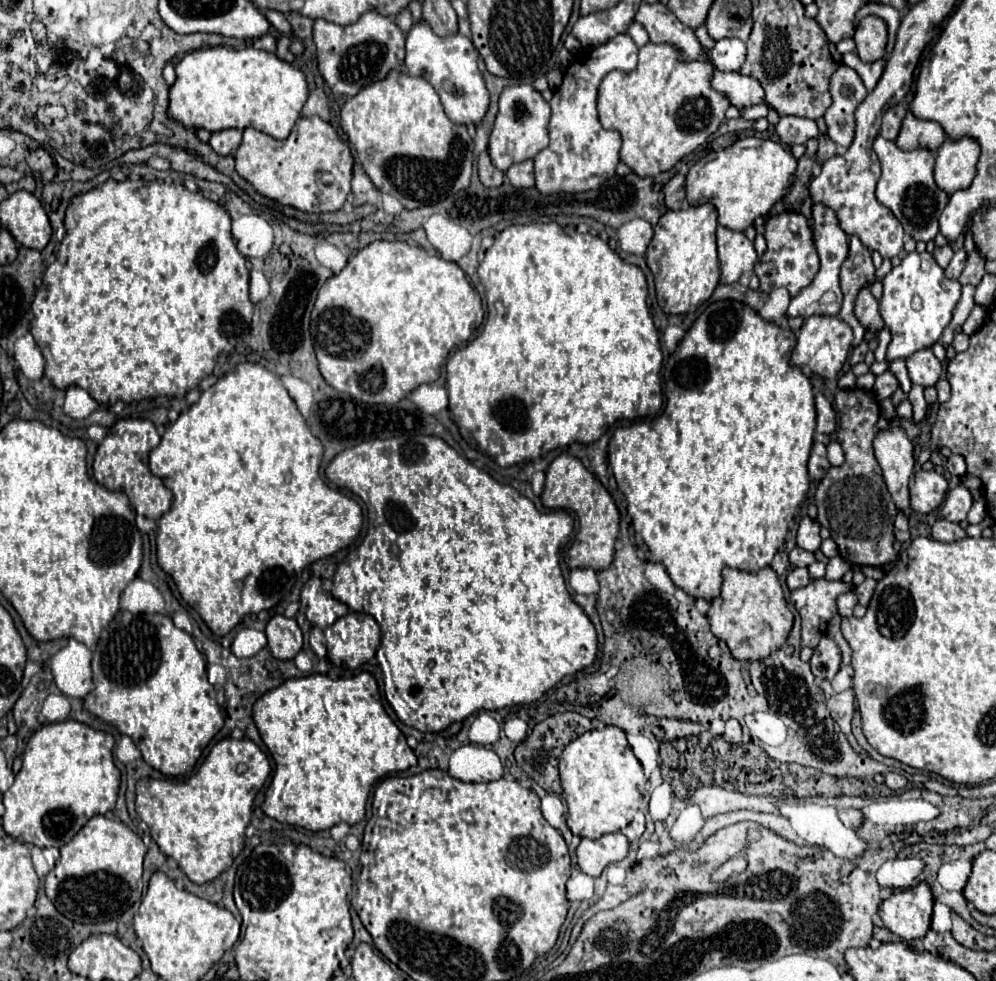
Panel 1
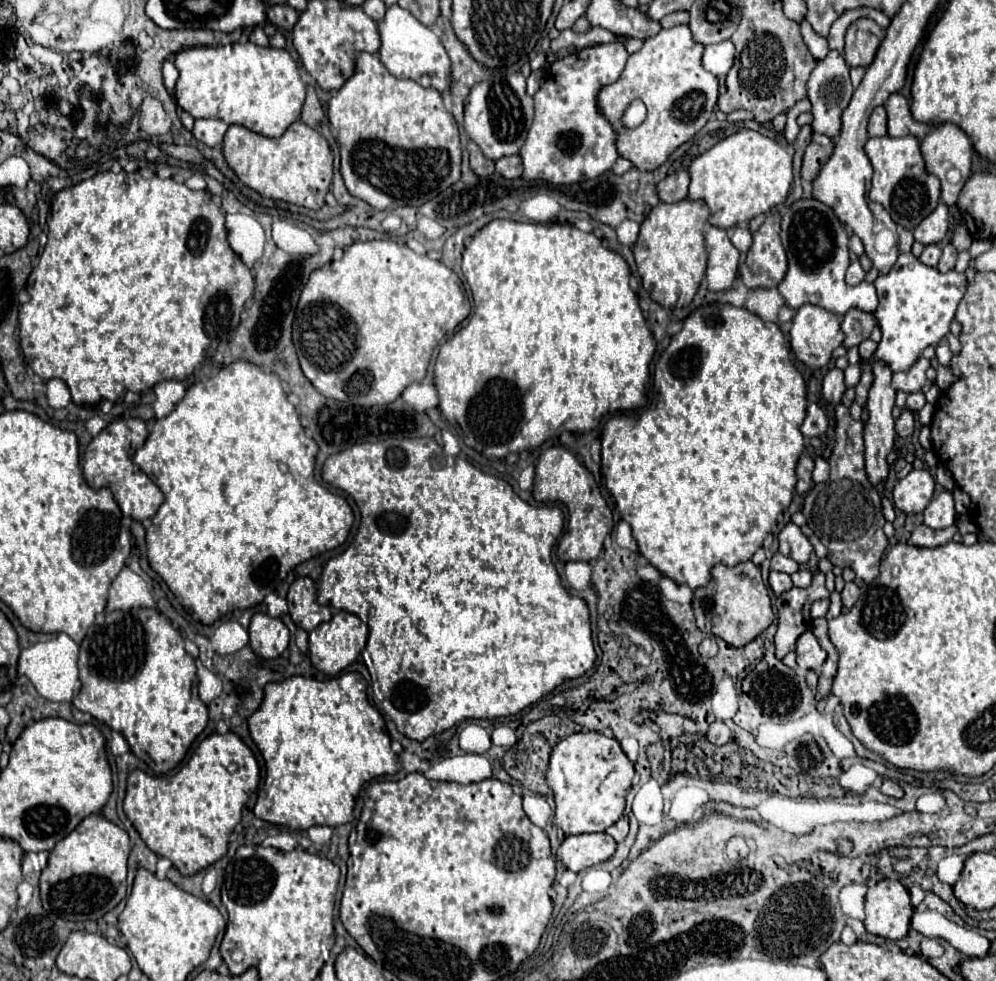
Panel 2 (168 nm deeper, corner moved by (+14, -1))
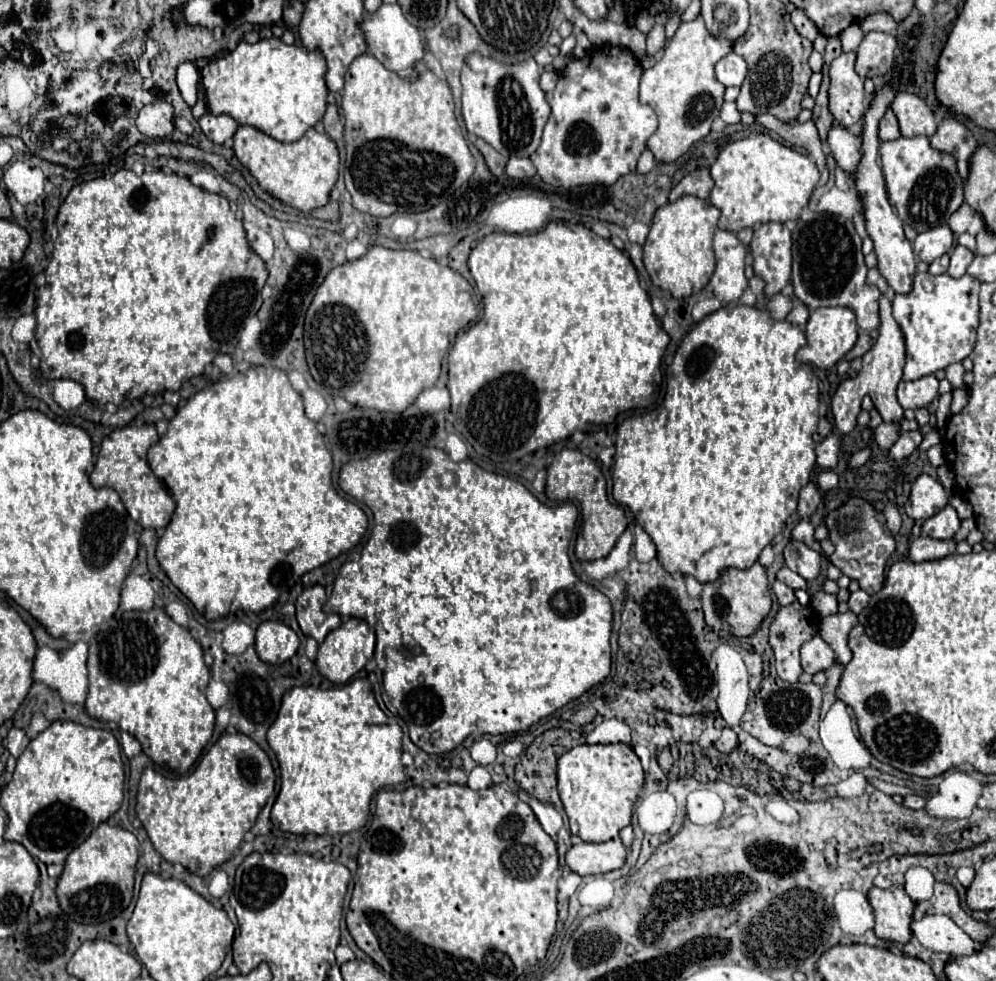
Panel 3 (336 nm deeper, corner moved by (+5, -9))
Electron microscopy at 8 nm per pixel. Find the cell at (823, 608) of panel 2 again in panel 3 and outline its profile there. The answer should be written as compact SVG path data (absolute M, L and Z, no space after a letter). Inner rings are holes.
M815 635L807 643L803 643L803 647L801 647L801 665L803 665L805 673L815 675L819 671L829 669L833 663L835 663L835 653L819 635Z

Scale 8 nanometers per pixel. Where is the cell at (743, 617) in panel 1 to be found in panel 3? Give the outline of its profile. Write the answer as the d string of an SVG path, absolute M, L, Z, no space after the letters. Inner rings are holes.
M755 563L743 571L739 569L723 571L717 581L703 585L701 603L705 611L705 621L713 631L725 631L739 639L751 637L761 627L763 619L769 615L773 605L765 567L761 563Z

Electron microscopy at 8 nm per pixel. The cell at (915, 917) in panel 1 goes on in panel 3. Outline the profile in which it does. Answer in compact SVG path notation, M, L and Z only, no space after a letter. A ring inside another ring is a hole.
M903 887L869 891L869 903L875 911L875 935L885 941L907 943L911 939L911 921L915 903Z

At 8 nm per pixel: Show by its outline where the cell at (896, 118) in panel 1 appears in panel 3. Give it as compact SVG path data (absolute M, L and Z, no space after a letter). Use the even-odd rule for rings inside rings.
M887 109L887 113L879 121L879 139L881 141L895 141L899 137L901 137L901 133L899 133L897 117L895 117L895 113L891 109Z

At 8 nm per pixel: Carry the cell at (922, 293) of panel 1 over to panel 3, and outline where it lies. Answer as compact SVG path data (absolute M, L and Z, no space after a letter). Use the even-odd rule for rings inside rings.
M915 273L913 289L905 295L895 295L893 317L899 323L905 347L907 347L907 363L905 363L905 381L913 381L925 375L935 373L937 369L945 369L951 363L963 361L975 347L975 329L979 323L979 281L971 275L963 275L959 279L931 273Z

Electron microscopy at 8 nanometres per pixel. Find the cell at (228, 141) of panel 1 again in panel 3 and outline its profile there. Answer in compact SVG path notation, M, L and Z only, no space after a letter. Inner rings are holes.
M205 113L199 119L199 127L207 135L207 139L211 139L217 145L223 145L223 143L231 141L231 137L235 135L239 125L229 115L209 115L209 113Z

